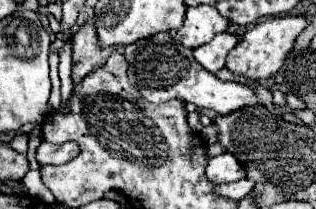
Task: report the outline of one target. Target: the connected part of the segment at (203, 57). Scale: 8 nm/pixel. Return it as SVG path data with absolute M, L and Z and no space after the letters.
M219 33L213 37L213 41L197 47L193 51L193 55L207 71L217 73L219 69L225 67L225 57L237 43L239 43L239 37L235 37L231 33Z

